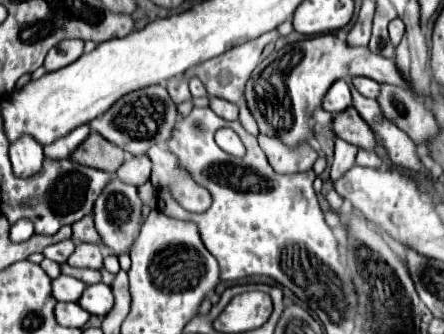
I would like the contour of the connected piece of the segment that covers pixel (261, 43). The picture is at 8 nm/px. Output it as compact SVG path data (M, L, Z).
M269 31L269 33L257 37L257 39L249 41L249 43L243 43L241 47L233 47L233 49L229 49L227 53L223 53L223 55L219 55L219 57L215 57L215 59L209 59L209 61L205 61L205 63L201 63L199 67L189 69L185 75L187 75L187 77L197 75L197 77L203 81L203 85L207 87L207 93L209 93L211 97L221 97L221 99L225 99L225 101L237 103L237 101L243 97L243 89L245 89L247 79L251 77L253 69L257 67L257 63L259 63L259 59L261 59L263 47L265 47L267 43L275 41L275 39L277 39L277 31Z

